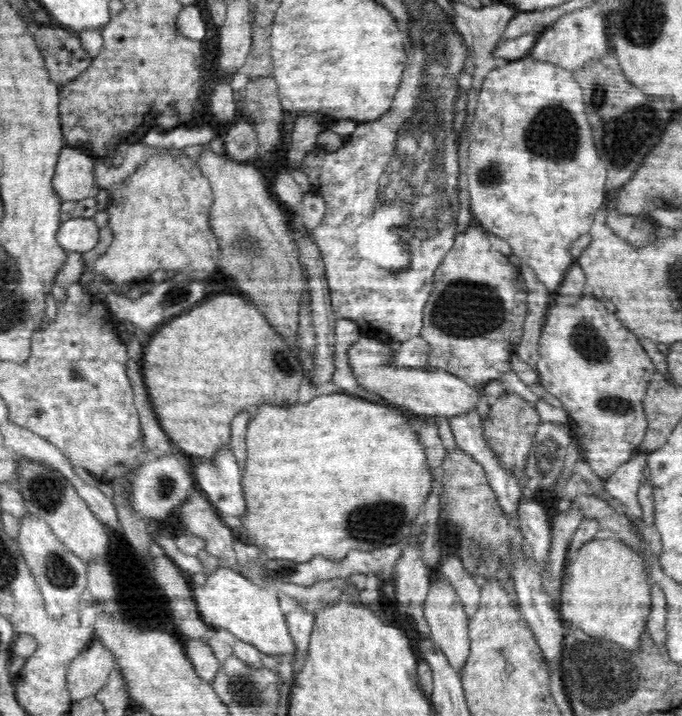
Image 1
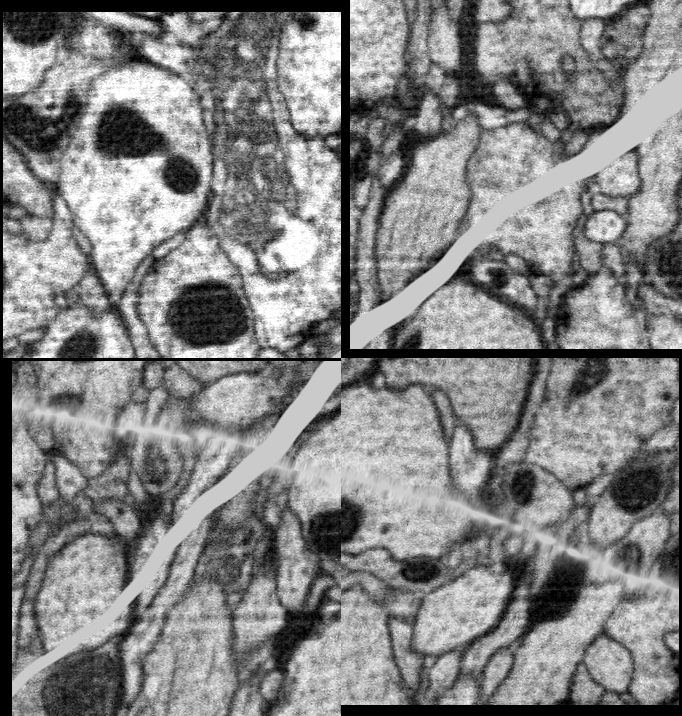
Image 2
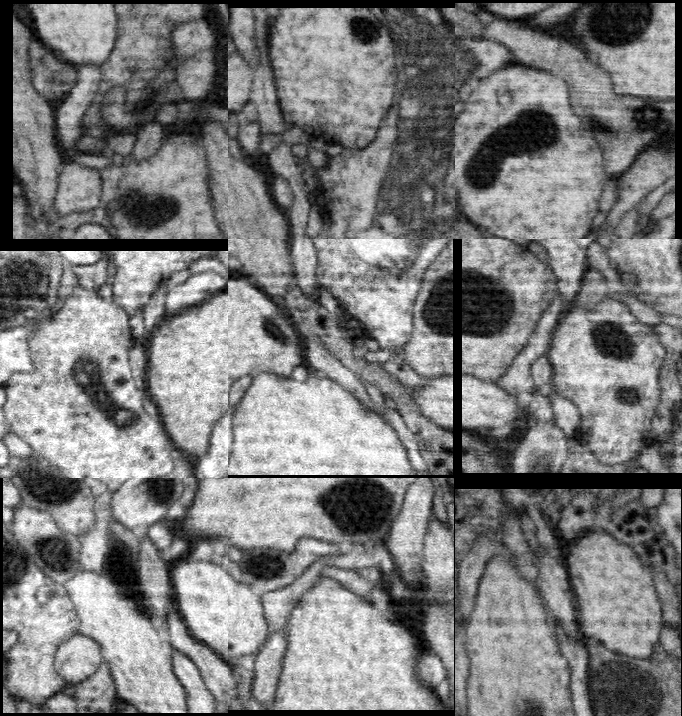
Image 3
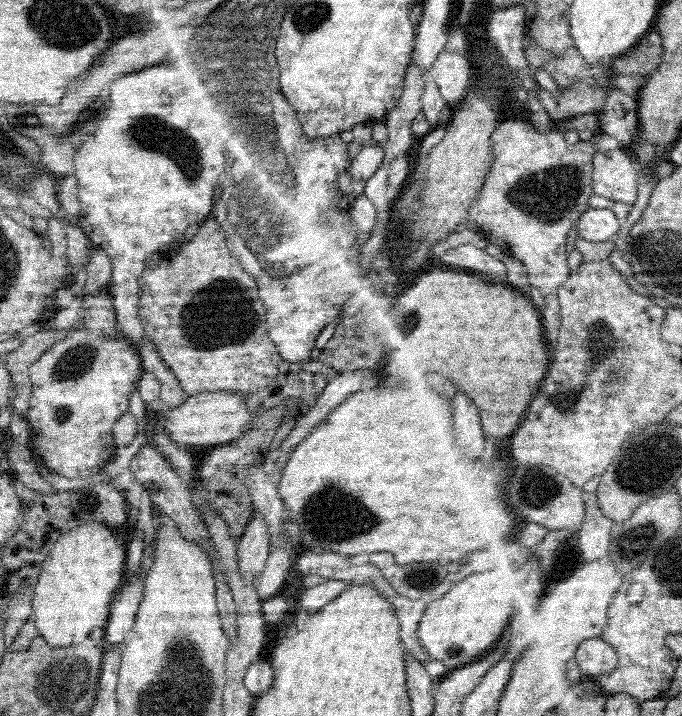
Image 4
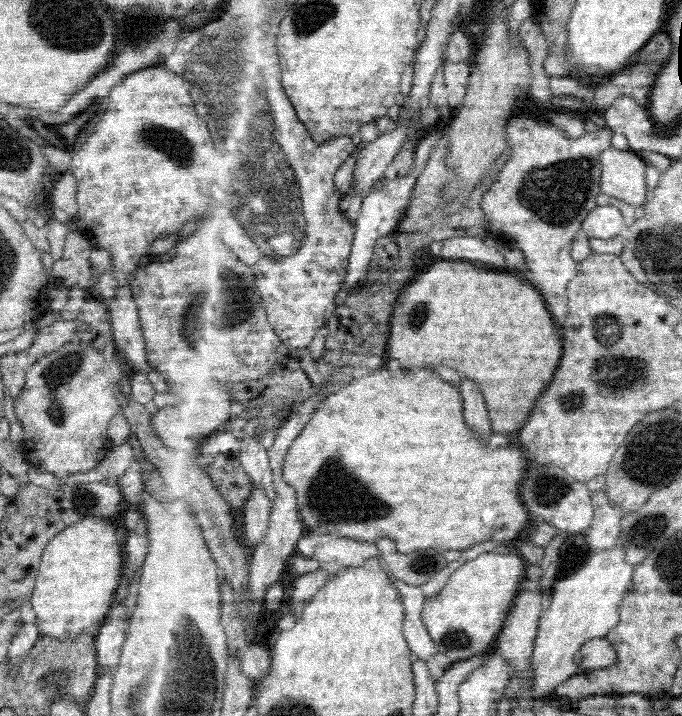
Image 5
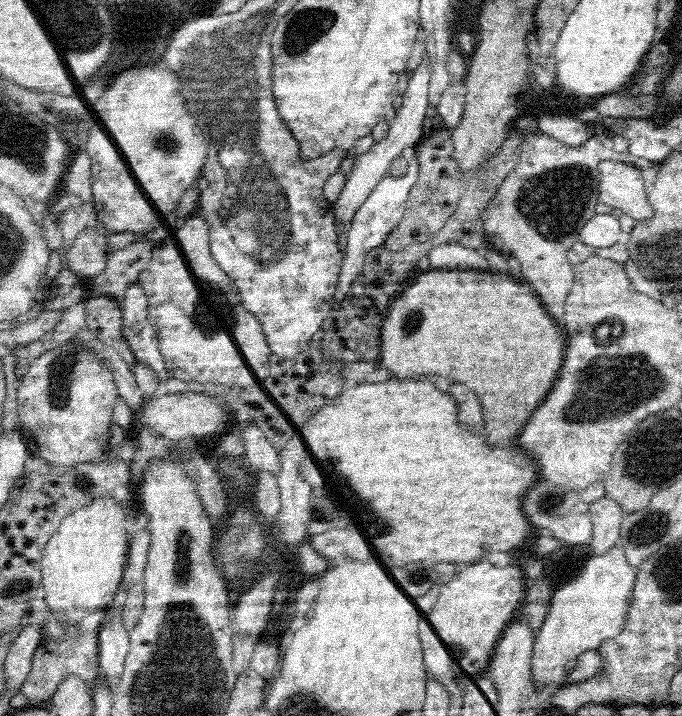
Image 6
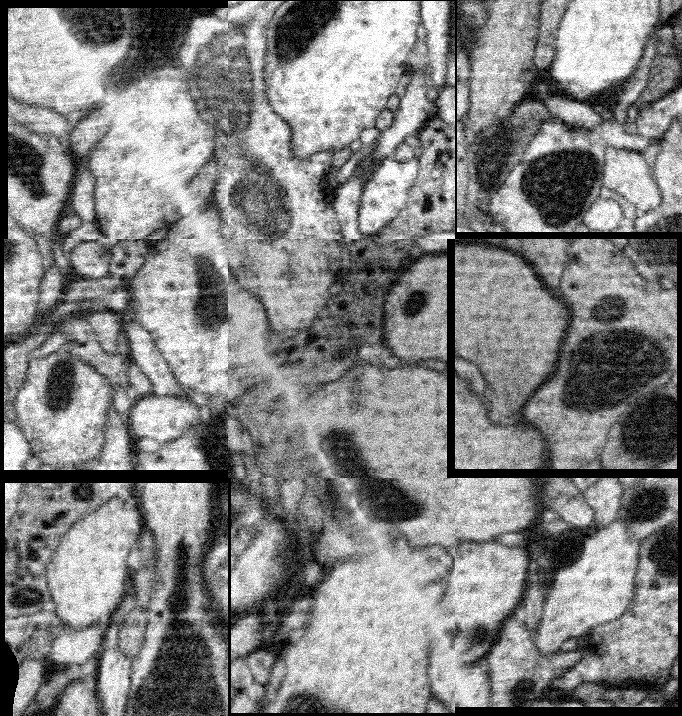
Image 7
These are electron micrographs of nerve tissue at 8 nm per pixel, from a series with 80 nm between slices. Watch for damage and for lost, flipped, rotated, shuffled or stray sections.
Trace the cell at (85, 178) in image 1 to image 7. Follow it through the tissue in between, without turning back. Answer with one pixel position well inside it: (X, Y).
(626, 173)

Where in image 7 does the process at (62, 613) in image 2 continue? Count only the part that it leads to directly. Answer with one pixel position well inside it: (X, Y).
(87, 578)

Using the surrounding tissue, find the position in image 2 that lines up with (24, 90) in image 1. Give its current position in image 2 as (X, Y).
(656, 69)

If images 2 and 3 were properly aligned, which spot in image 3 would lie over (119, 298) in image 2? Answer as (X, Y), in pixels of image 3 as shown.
(565, 285)

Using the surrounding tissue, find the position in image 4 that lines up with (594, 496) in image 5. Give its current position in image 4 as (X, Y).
(590, 498)

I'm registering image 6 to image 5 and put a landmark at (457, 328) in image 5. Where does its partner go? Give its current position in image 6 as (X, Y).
(447, 341)

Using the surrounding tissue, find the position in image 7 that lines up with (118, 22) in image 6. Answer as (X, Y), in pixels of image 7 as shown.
(131, 17)

